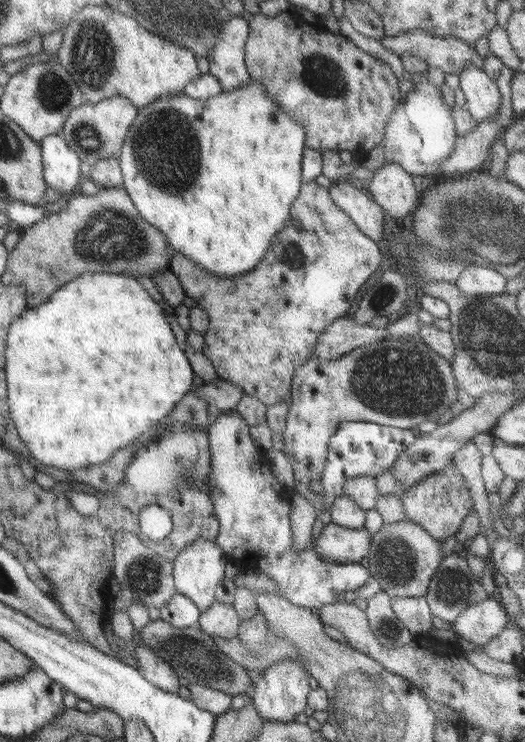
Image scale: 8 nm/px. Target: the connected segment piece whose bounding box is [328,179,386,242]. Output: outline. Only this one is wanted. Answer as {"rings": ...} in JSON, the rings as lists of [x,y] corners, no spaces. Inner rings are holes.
{"rings":[[[349,180],[335,182],[328,189],[333,201],[344,213],[351,216],[358,227],[372,240],[383,238],[385,211],[365,190],[356,189]]]}

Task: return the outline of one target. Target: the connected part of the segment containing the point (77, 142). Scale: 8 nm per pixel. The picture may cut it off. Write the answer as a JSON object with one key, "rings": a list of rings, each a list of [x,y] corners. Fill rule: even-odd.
{"rings":[[[116,96],[110,100],[102,100],[100,104],[83,104],[72,110],[60,134],[84,162],[93,165],[99,160],[119,158],[132,124],[137,120],[136,116],[139,116],[139,108],[128,98]]]}

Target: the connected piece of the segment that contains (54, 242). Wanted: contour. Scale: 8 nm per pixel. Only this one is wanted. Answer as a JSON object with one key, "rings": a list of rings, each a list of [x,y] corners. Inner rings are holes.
{"rings":[[[98,187],[94,196],[84,196],[82,193],[73,194],[67,198],[68,206],[57,214],[48,214],[40,222],[23,228],[16,248],[9,252],[7,270],[4,271],[1,282],[4,286],[18,284],[27,289],[28,304],[38,306],[48,302],[51,295],[84,273],[123,273],[132,271],[142,276],[154,276],[156,272],[169,269],[168,261],[171,260],[171,249],[168,246],[166,235],[154,225],[148,224],[140,216],[135,202],[124,187],[104,188]]]}

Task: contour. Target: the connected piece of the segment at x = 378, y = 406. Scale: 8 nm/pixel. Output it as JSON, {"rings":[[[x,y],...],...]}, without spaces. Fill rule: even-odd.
{"rings":[[[420,336],[413,338],[390,338],[360,346],[334,360],[320,360],[315,354],[295,371],[289,413],[286,417],[284,448],[282,451],[292,464],[296,484],[308,486],[312,480],[321,480],[328,462],[333,432],[340,423],[370,421],[374,424],[388,425],[410,430],[420,428],[424,421],[435,421],[451,410],[456,404],[458,387],[452,363],[431,349]]]}

